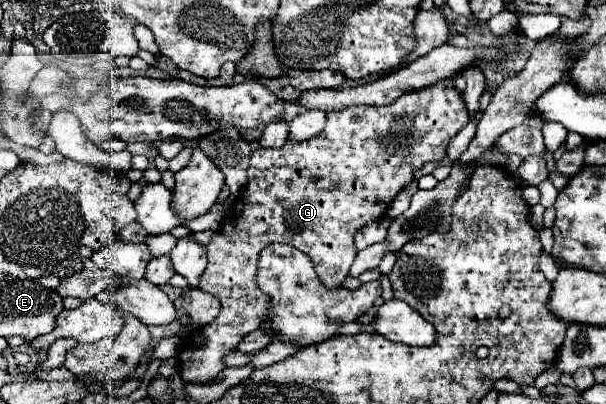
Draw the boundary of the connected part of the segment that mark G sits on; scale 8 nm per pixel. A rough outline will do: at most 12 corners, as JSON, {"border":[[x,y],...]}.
{"border":[[452,80],[258,148],[208,242],[220,314],[184,336],[208,384],[270,316],[260,252],[340,288],[354,236],[468,124]]}

